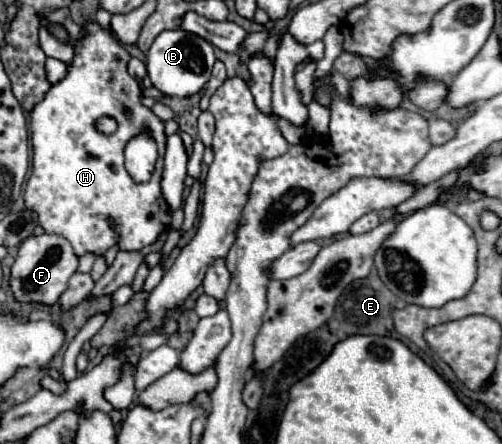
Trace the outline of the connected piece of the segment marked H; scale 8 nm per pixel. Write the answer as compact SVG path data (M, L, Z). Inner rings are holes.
M88 23L86 33L74 49L76 57L68 65L66 77L52 85L44 101L32 109L34 157L24 201L28 211L38 213L38 225L46 233L66 237L72 243L76 257L86 253L100 257L114 245L120 251L140 251L170 225L172 211L160 189L166 149L164 123L140 105L140 85L126 71L130 59L126 49L98 23ZM124 95L136 95L134 117L124 115ZM102 117L116 119L116 133L106 135L96 129L96 121ZM140 131L146 131L158 145L156 169L148 183L132 183L124 167L124 147Z

